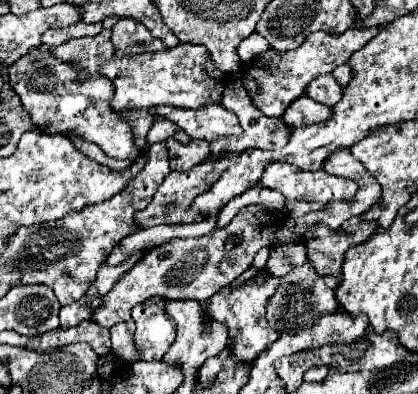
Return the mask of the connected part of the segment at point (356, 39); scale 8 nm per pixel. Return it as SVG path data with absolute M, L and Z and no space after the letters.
M352 26L348 28L344 34L328 34L328 32L314 32L310 34L304 44L296 50L288 50L288 52L278 52L278 50L266 50L262 56L250 60L244 66L244 74L254 78L258 92L250 94L252 96L252 104L266 116L282 116L284 110L302 96L304 86L308 86L308 82L312 82L316 76L320 74L328 74L332 72L336 66L346 64L350 54L354 54L356 50L360 50L362 46L366 46L366 42L370 42L380 28L368 28L364 30L364 26Z

